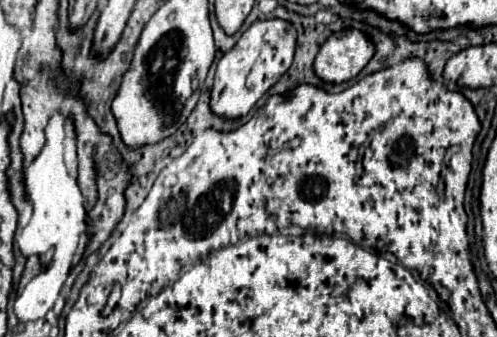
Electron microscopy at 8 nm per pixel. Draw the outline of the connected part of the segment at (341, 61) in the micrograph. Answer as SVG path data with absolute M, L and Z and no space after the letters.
M345 28L327 38L315 56L315 74L329 84L341 84L355 78L371 60L375 48L361 30Z

